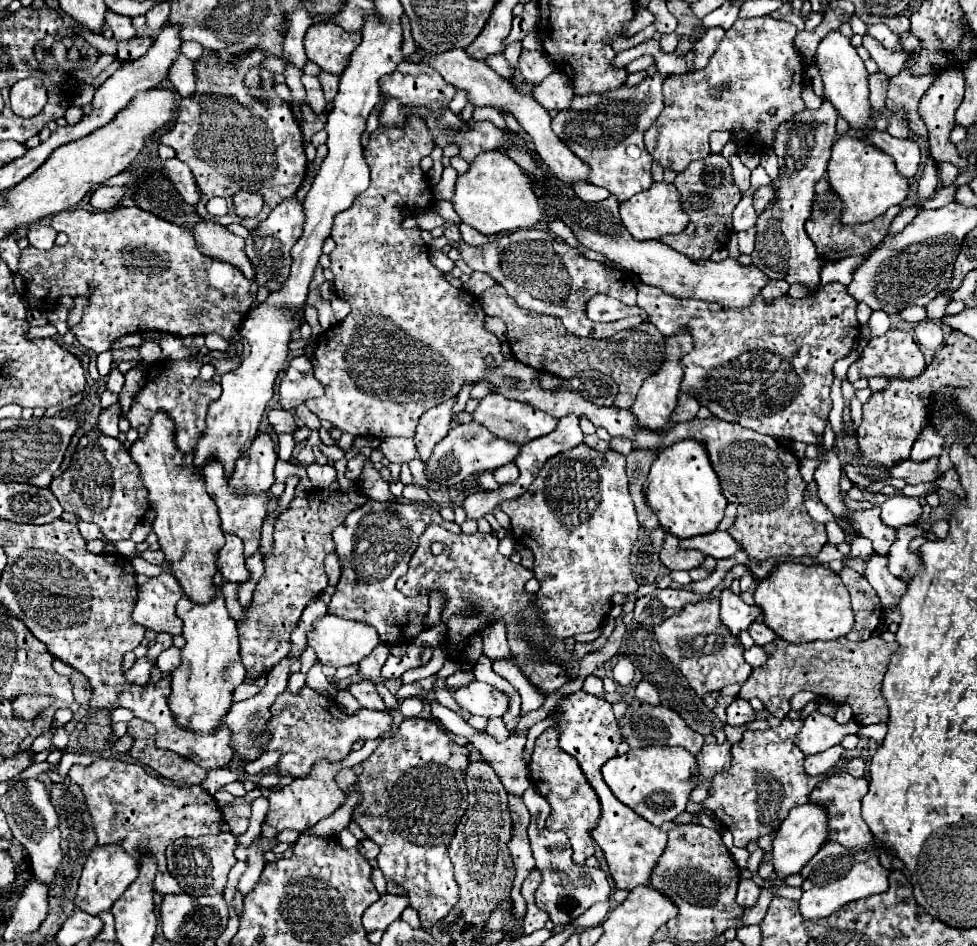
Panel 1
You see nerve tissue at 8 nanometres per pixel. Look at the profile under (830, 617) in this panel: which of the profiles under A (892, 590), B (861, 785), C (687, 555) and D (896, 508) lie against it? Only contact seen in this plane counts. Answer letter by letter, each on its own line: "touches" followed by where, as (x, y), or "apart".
A: apart
B: apart
C: apart
D: apart

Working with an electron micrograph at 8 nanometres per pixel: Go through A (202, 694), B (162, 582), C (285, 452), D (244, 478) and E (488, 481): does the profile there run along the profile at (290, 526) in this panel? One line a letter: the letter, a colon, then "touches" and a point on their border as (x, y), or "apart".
A: touches (239, 650)
B: apart
C: apart
D: apart
E: apart

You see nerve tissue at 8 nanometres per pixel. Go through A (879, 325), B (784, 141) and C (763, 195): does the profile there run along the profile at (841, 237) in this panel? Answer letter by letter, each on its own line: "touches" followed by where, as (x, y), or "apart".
A: apart
B: touches (809, 217)
C: apart

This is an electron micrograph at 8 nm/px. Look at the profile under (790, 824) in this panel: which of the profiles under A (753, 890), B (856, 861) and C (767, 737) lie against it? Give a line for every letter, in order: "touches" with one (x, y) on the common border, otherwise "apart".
A: apart
B: touches (811, 857)
C: touches (786, 816)

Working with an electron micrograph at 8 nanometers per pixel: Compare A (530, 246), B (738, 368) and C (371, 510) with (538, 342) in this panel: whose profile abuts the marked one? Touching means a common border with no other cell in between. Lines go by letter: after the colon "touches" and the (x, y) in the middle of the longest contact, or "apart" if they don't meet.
A: touches (544, 314)
B: touches (658, 329)
C: apart

